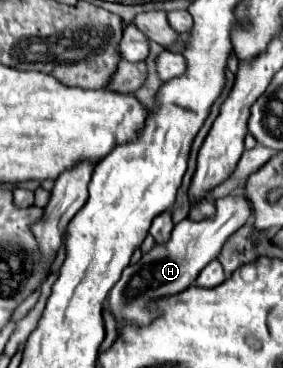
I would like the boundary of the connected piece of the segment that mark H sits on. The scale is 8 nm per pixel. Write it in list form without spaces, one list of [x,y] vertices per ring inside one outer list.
[[[228,194],[220,200],[216,200],[216,212],[212,218],[206,218],[200,222],[184,218],[182,222],[178,222],[174,226],[168,242],[154,244],[154,248],[148,250],[140,258],[140,262],[126,266],[120,282],[110,290],[110,296],[108,296],[108,306],[110,306],[112,314],[116,316],[118,328],[128,320],[138,326],[148,324],[152,320],[152,314],[148,310],[144,310],[146,304],[158,296],[178,294],[178,292],[186,290],[188,286],[192,286],[194,280],[198,278],[200,270],[218,258],[226,240],[248,222],[250,214],[252,214],[252,210],[250,210],[246,196]]]

